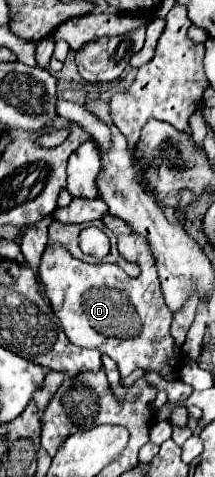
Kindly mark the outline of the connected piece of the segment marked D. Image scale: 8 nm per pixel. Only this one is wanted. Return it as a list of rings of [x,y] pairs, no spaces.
[[[104,215],[100,221],[104,221],[108,229],[114,229],[120,243],[120,253],[126,259],[142,259],[142,275],[138,279],[128,277],[126,283],[126,275],[120,267],[110,263],[84,263],[74,259],[66,247],[56,243],[54,247],[46,247],[38,265],[38,281],[42,285],[44,297],[50,301],[56,317],[60,319],[66,337],[74,345],[106,353],[116,361],[122,377],[128,377],[138,367],[162,375],[176,375],[182,357],[174,361],[174,339],[170,335],[172,313],[162,299],[150,245],[118,217]]]

